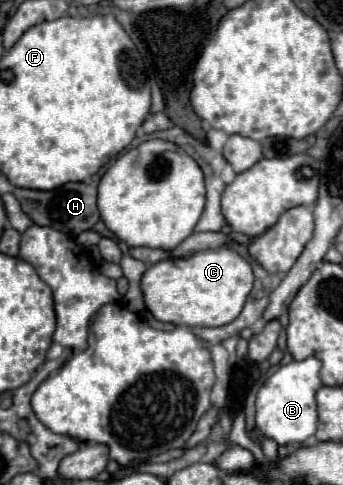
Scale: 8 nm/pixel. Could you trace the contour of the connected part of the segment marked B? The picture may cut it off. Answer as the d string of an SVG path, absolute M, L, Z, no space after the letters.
M316 357L304 361L290 361L280 365L258 389L256 397L256 427L264 437L274 439L278 445L302 445L318 427L316 413L316 391L322 387L320 381L322 363Z

